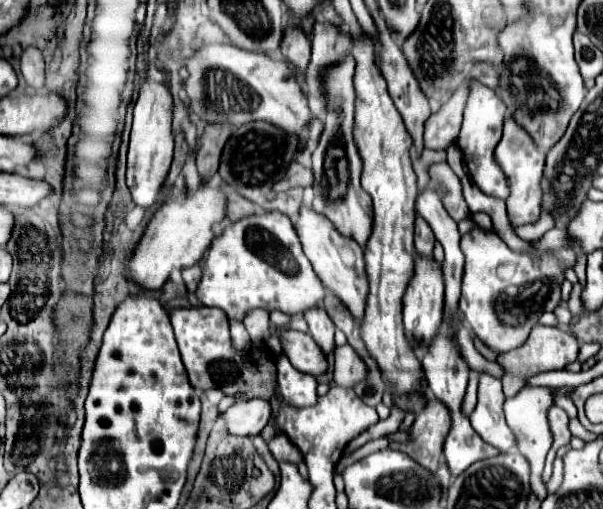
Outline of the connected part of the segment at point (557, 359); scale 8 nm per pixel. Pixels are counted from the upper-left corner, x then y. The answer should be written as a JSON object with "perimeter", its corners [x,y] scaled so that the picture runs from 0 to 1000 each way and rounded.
{"perimeter":[[[887,640],[874,664],[874,672],[847,692],[828,695],[828,715],[837,723],[837,731],[844,731],[844,739],[834,743],[834,770],[837,778],[844,774],[841,766],[841,750],[857,754],[857,766],[867,758],[871,743],[877,743],[881,735],[894,735],[894,731],[910,731],[910,727],[934,727],[940,715],[957,707],[957,692],[960,692],[960,672],[954,668],[950,656],[944,656],[934,644],[914,644],[914,640]]]}

